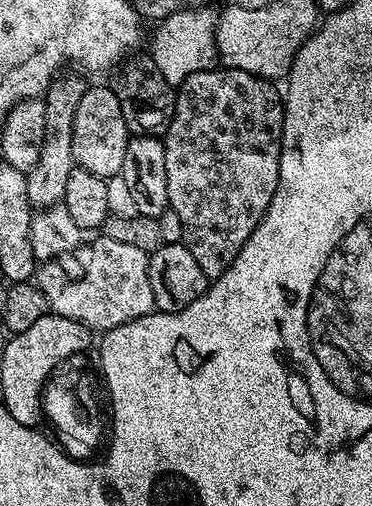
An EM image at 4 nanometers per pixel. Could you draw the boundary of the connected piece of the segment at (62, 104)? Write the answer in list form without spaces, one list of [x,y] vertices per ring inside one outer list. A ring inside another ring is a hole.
[[[58,75],[49,84],[43,94],[47,131],[43,131],[43,149],[39,151],[39,163],[27,173],[27,199],[34,210],[46,209],[48,205],[60,205],[64,202],[67,191],[67,179],[75,168],[73,160],[73,128],[75,127],[75,111],[79,108],[79,99],[83,99],[87,82],[81,77],[65,77]]]

